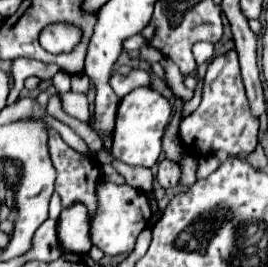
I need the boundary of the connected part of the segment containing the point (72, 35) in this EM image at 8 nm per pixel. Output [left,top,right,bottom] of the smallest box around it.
[40,24,80,52]

